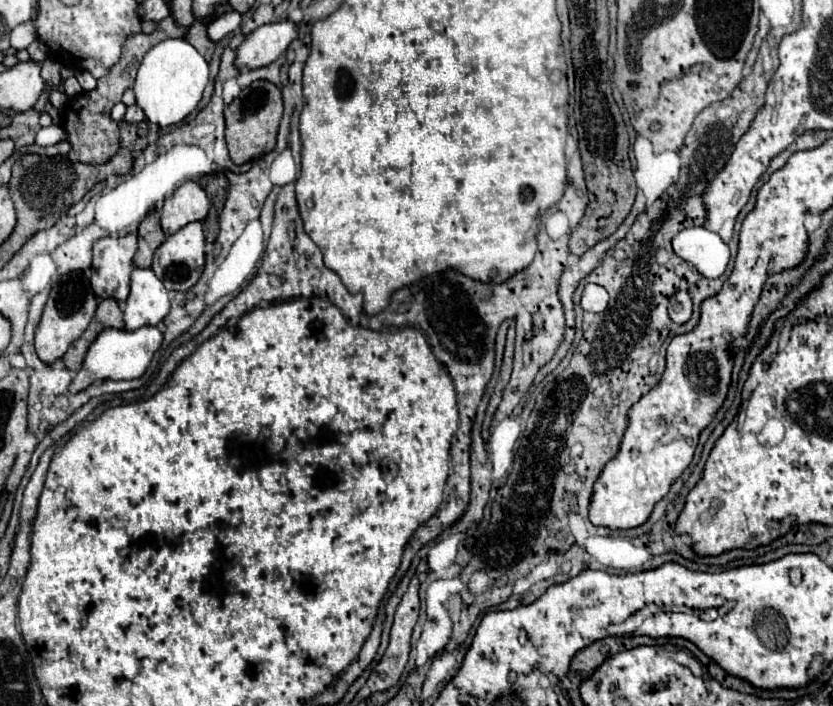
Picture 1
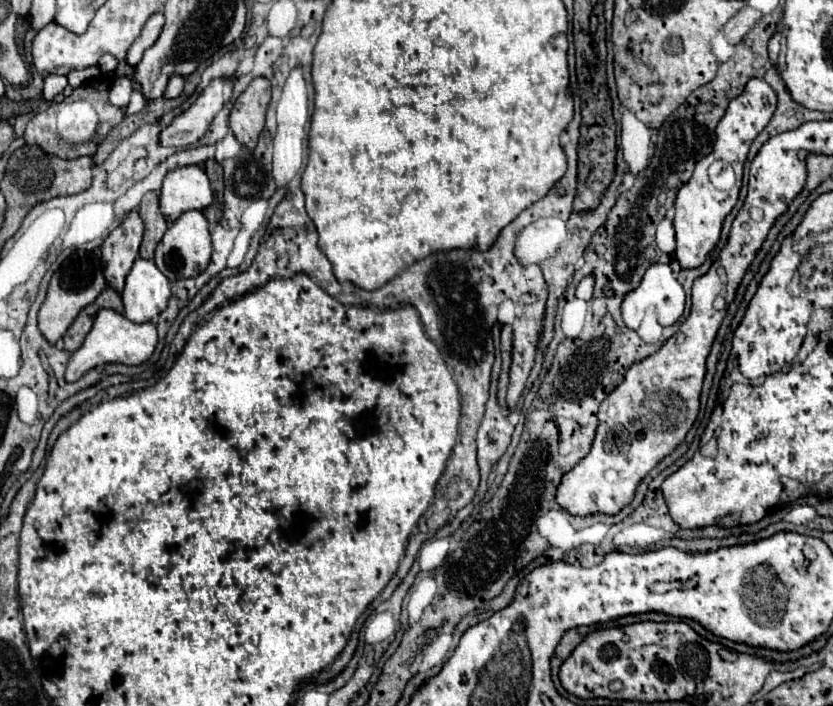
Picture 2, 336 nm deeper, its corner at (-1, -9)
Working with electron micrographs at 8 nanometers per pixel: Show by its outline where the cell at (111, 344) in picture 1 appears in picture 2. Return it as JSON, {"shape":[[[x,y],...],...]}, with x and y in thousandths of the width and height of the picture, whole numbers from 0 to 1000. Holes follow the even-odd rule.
{"shape":[[[120,439],[115,445],[113,462],[108,473],[103,476],[101,487],[96,496],[91,496],[82,513],[79,524],[79,541],[91,541],[98,535],[106,524],[120,521],[125,516],[151,516],[151,518],[168,518],[175,513],[187,493],[190,473],[187,473],[187,460],[180,456],[173,459],[161,459],[151,453],[146,445],[137,445],[137,439]]]}

